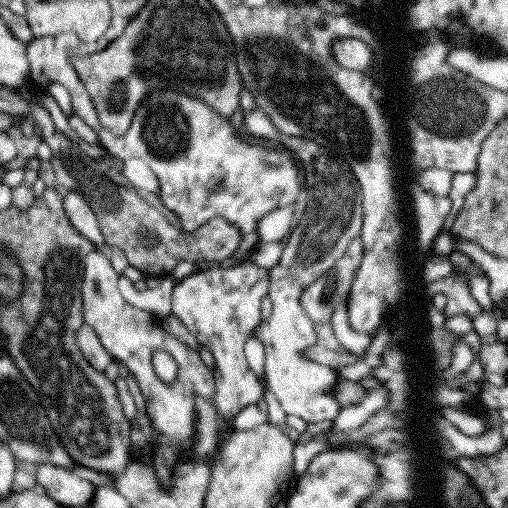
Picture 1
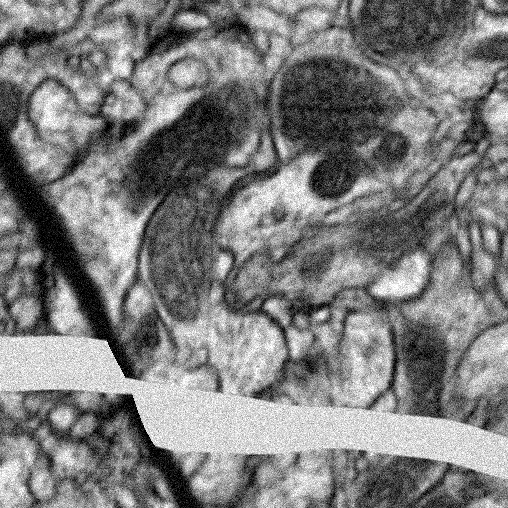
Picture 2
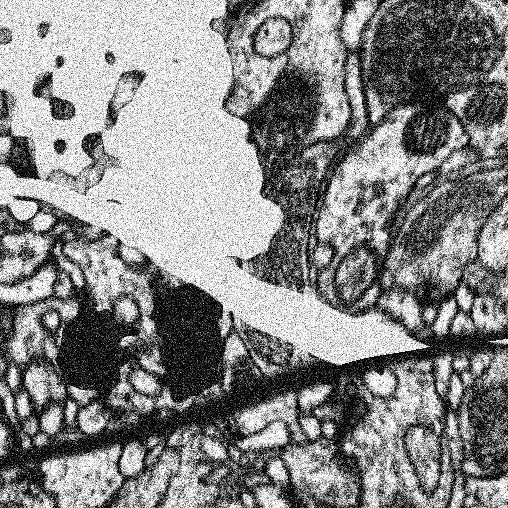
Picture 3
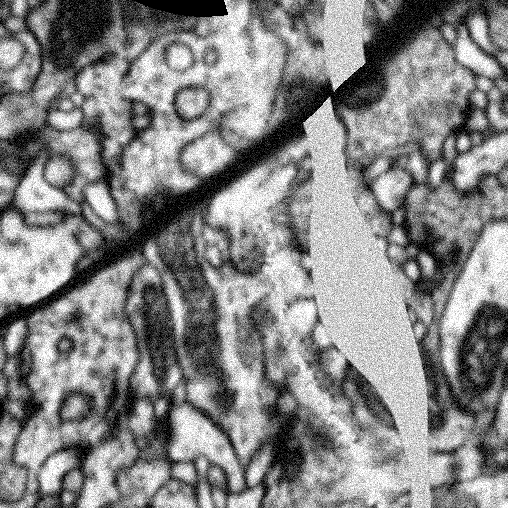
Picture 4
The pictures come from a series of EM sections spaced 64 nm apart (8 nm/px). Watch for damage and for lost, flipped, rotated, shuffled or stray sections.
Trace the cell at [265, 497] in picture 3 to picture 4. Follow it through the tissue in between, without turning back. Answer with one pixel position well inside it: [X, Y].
[177, 498]

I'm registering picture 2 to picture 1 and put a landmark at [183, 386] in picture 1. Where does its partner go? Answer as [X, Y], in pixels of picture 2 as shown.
[295, 474]

